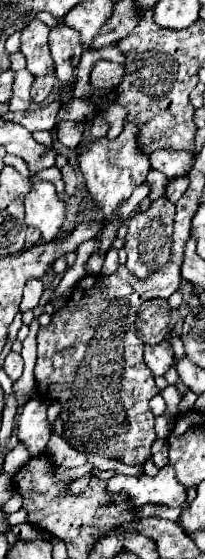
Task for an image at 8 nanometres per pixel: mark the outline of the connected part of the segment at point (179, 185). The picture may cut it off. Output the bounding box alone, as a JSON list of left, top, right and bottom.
[166,177,188,203]

